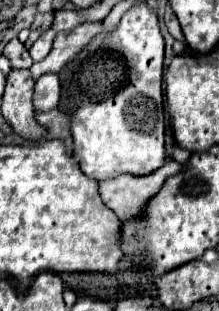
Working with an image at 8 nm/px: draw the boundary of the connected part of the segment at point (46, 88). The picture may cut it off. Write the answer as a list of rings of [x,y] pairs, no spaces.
[[[44,74],[34,86],[34,110],[50,112],[58,106],[60,100],[60,80],[58,74]]]

